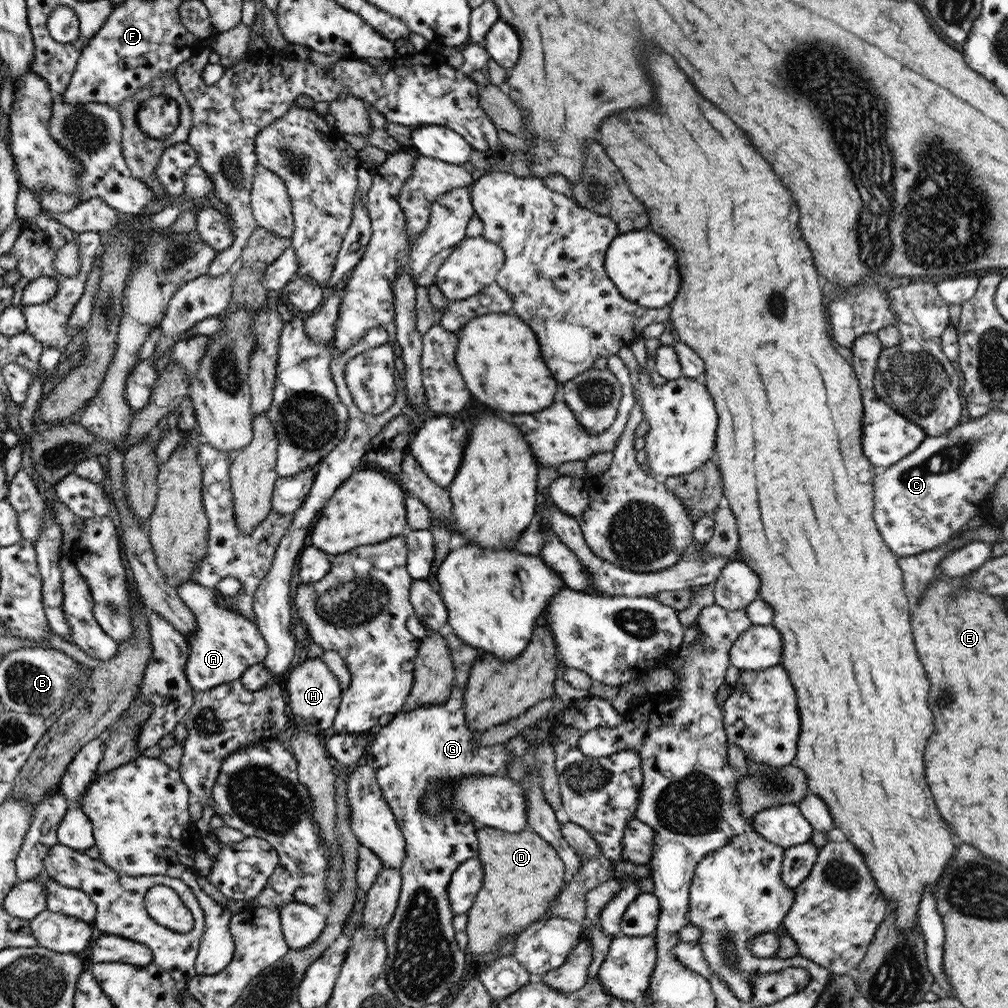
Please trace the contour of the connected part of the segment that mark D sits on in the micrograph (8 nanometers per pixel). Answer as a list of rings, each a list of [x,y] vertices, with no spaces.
[[[479,825],[475,833],[479,842],[477,857],[484,869],[484,880],[475,896],[476,902],[467,912],[467,948],[474,954],[488,954],[497,949],[504,937],[520,934],[546,914],[549,904],[560,894],[569,878],[557,850],[537,832],[527,829],[511,833]]]

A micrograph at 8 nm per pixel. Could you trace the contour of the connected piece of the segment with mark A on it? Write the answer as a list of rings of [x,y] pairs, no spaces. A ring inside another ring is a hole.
[[[228,576],[220,580],[217,588],[206,588],[194,580],[188,580],[177,587],[178,597],[184,602],[184,605],[192,611],[196,619],[196,632],[187,638],[188,640],[188,664],[186,664],[186,679],[191,687],[197,693],[210,688],[218,687],[219,684],[226,684],[233,680],[240,679],[250,666],[261,664],[267,658],[268,644],[263,634],[259,632],[258,624],[254,624],[236,611],[232,607],[222,607],[222,600],[232,600],[234,597],[242,595],[244,592],[243,584],[237,578]]]

